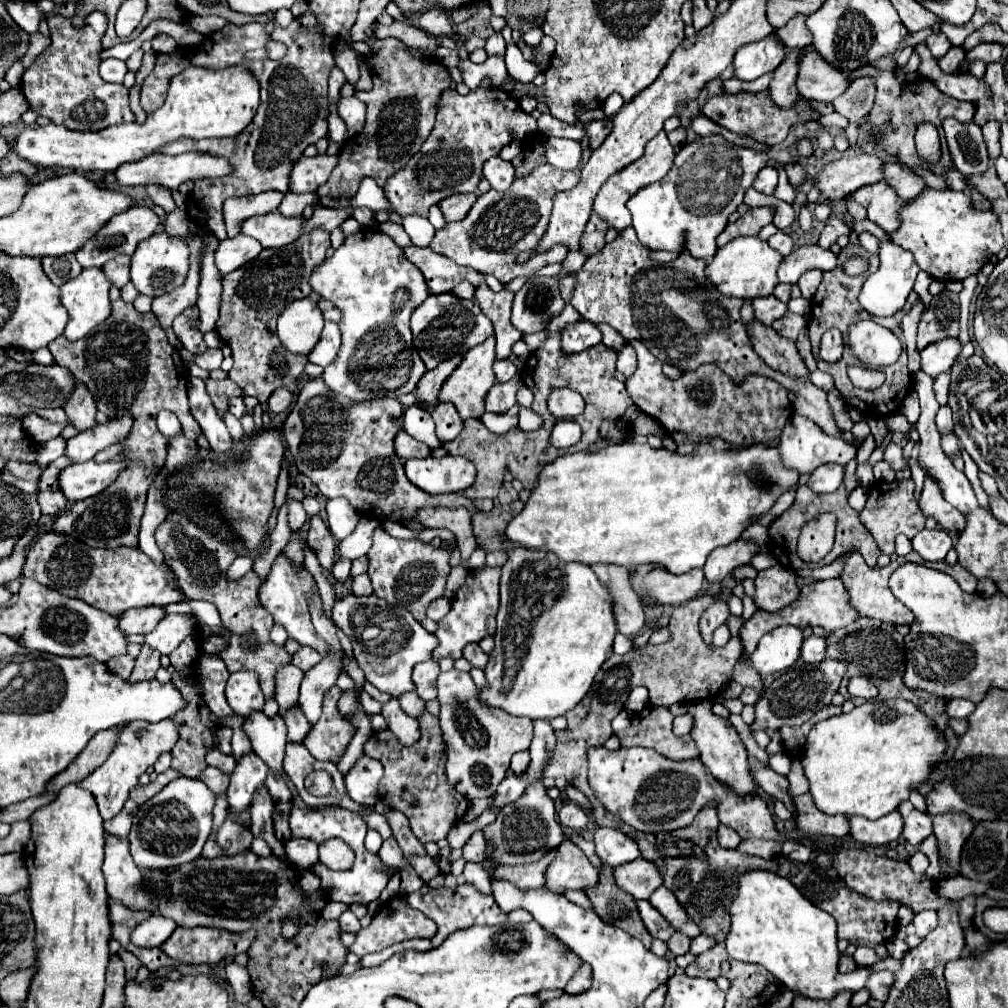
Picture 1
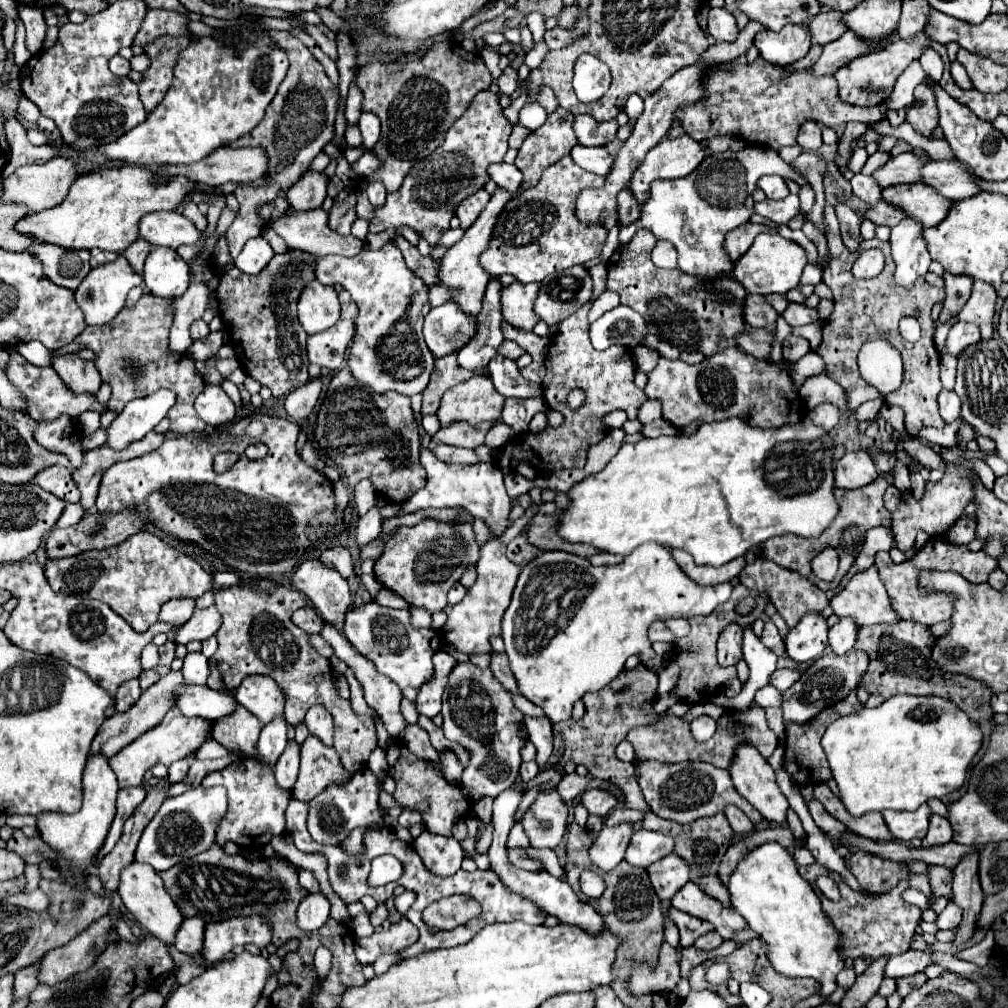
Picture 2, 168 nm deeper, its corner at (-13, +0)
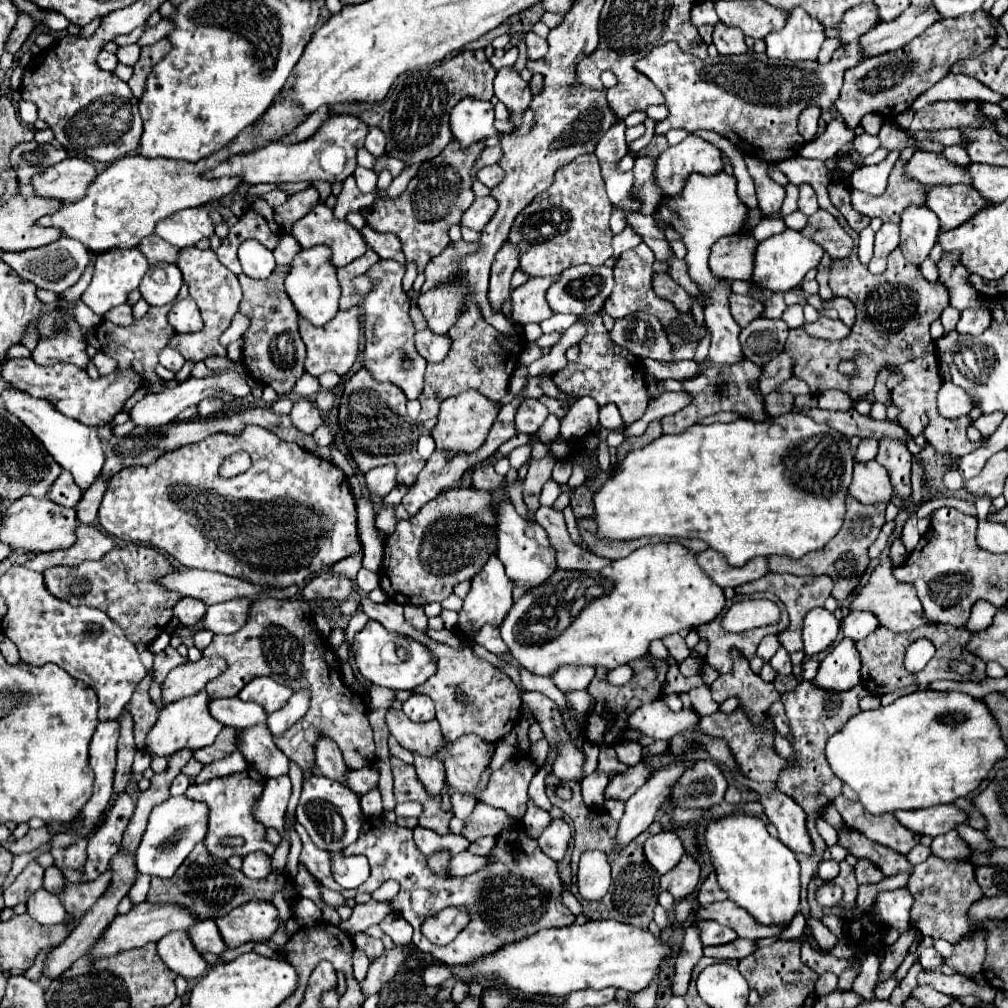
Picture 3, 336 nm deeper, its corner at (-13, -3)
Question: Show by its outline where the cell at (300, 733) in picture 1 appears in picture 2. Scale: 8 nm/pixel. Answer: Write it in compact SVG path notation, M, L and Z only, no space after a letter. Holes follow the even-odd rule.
M308 734L300 748L300 776L294 784L292 796L310 802L316 798L328 782L348 780L352 774L340 764L340 758L332 746L326 746L314 734Z

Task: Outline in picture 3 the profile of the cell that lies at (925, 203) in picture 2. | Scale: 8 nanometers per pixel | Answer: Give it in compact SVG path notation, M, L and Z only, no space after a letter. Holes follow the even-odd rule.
M936 185L928 191L928 207L938 215L942 231L964 225L984 205L990 203L970 185Z

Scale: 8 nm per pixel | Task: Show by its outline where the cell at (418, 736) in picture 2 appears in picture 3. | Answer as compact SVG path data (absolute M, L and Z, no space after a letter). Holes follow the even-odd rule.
M414 755L414 769L416 769L416 775L418 775L420 783L428 791L428 795L434 797L442 791L444 771L442 771L442 765L438 765L438 761L424 761L424 757Z

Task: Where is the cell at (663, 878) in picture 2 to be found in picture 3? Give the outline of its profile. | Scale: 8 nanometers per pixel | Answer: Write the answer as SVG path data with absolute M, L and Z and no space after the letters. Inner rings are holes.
M684 855L670 873L662 875L660 889L670 891L674 899L684 899L690 893L694 893L698 881L700 881L700 863L694 857Z

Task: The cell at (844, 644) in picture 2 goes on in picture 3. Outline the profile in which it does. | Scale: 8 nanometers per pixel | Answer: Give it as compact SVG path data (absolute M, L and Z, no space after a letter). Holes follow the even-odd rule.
M854 611L848 617L844 617L844 621L842 621L844 637L850 637L854 641L860 641L860 639L868 637L878 627L880 627L880 621L870 611Z

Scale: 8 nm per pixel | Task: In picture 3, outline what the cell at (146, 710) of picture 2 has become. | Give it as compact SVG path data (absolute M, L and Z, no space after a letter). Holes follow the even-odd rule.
M202 657L196 663L186 663L170 671L164 687L162 697L164 703L178 701L182 697L190 697L206 687L208 681L218 677L226 669L226 661L222 657Z

